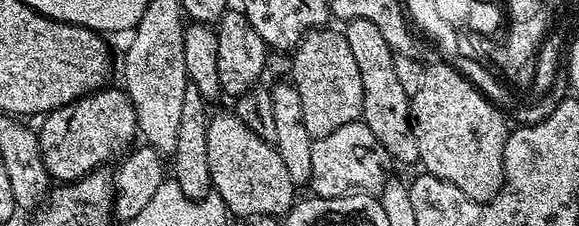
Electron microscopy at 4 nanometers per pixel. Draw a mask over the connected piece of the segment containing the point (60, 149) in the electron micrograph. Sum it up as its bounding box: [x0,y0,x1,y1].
[38,88,135,182]

